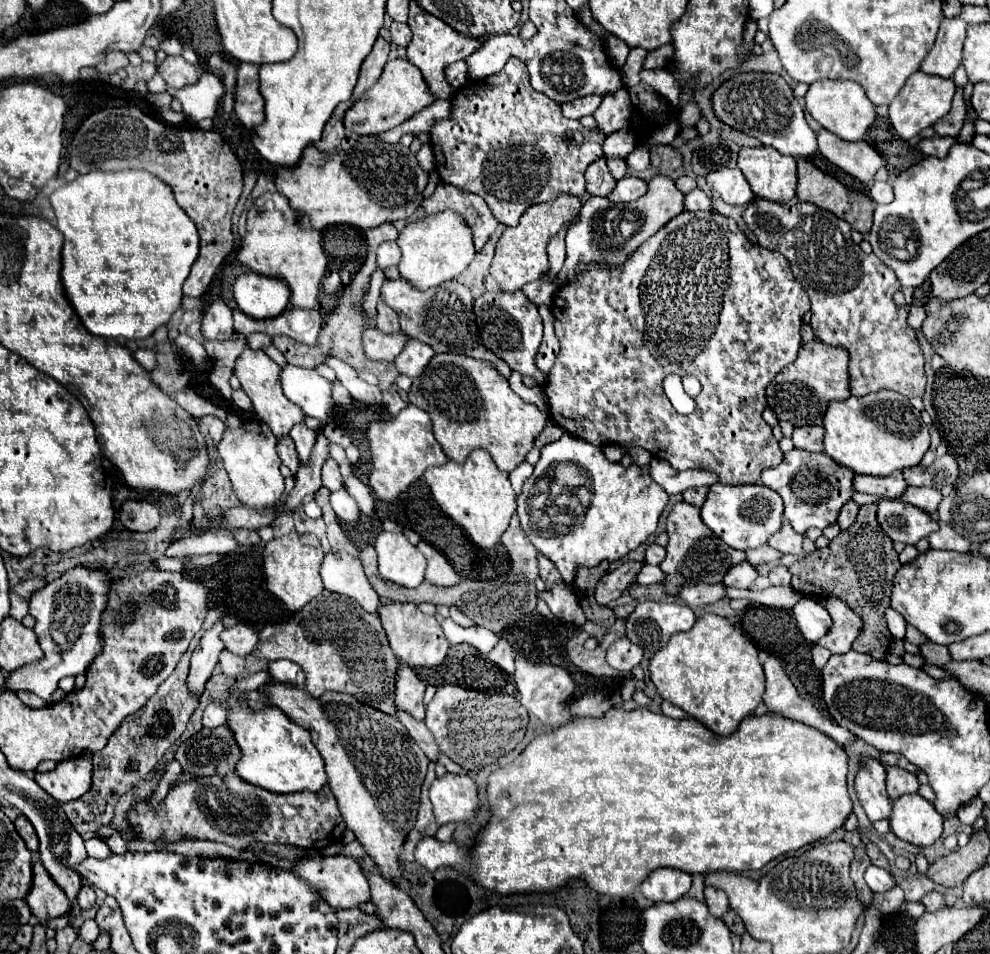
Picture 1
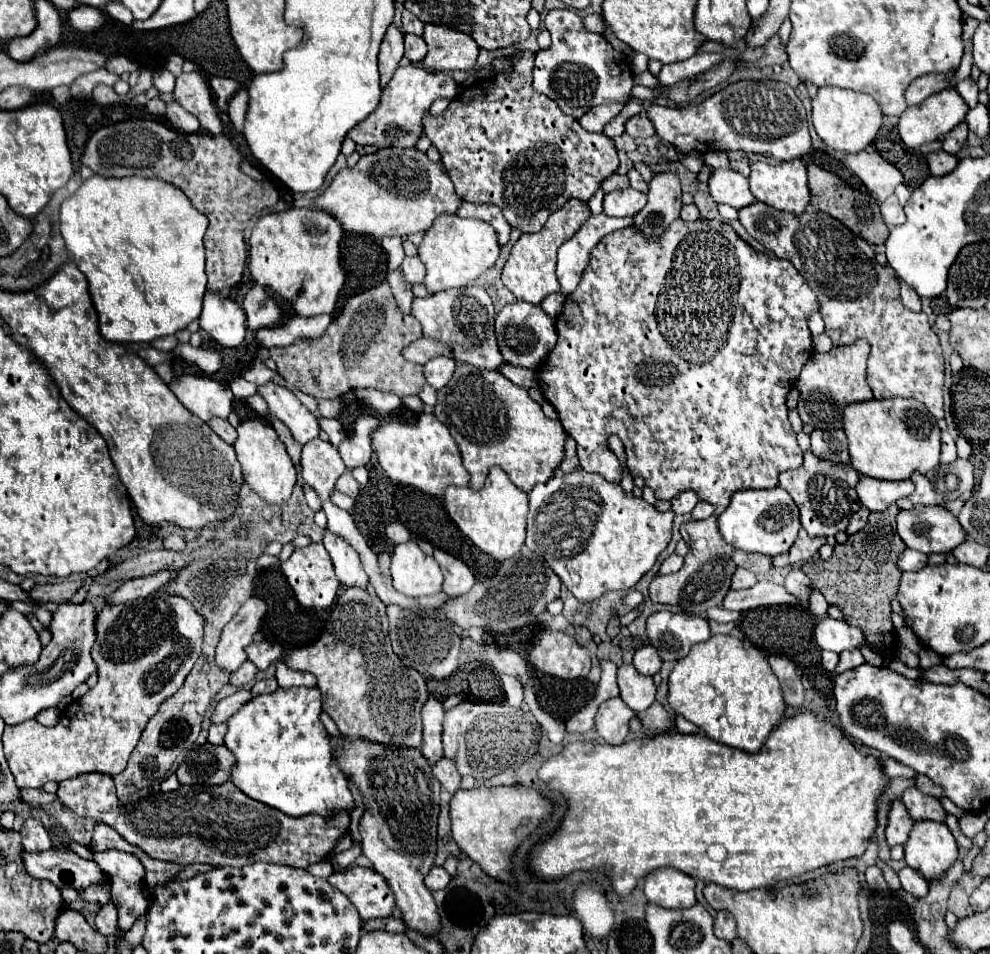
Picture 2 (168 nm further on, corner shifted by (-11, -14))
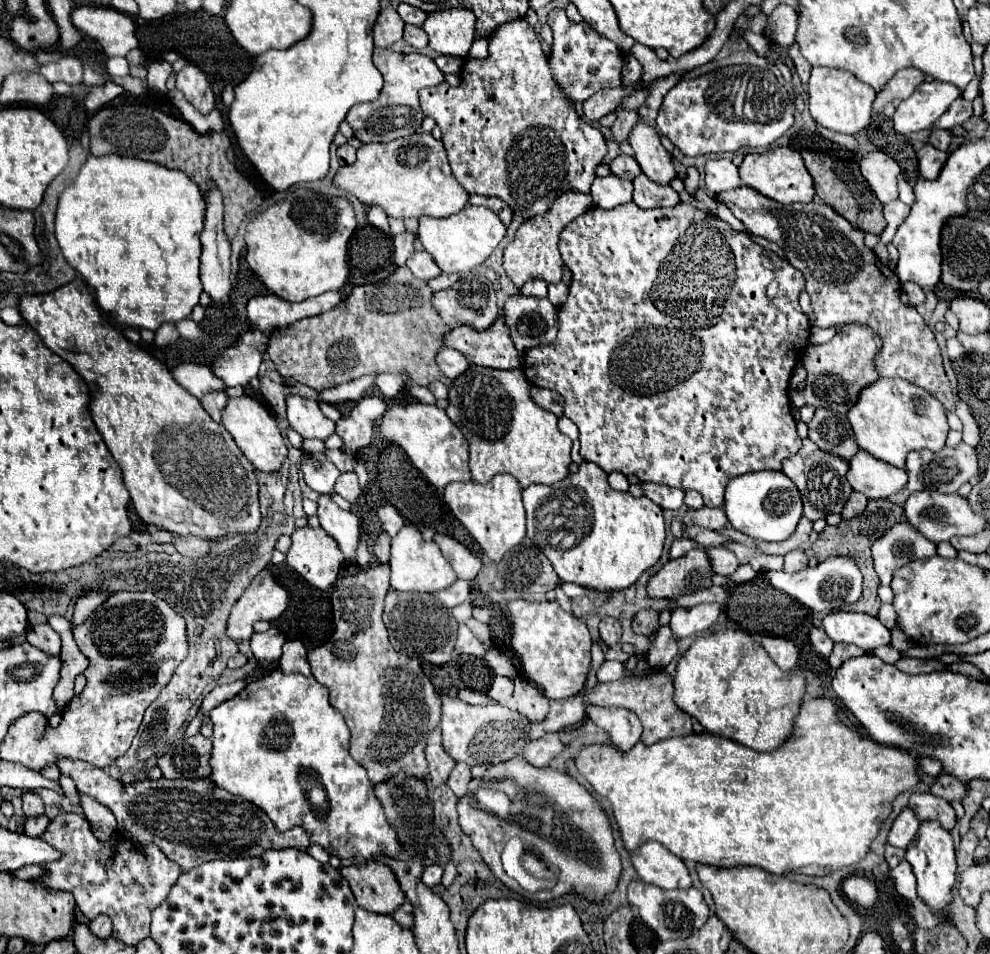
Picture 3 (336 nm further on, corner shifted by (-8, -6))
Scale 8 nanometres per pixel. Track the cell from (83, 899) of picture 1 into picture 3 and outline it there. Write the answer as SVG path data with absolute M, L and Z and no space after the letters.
M100 914L100 916L96 916L94 920L90 920L88 928L90 928L90 932L96 934L98 938L110 938L110 936L112 936L112 922L110 922L110 918L108 918L106 914Z

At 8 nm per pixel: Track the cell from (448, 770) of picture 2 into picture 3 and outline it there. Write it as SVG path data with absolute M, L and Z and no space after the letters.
M456 764L456 768L452 770L450 778L448 778L448 786L454 790L454 794L458 798L462 798L468 790L468 782L472 780L472 772L470 772L470 766L468 764Z

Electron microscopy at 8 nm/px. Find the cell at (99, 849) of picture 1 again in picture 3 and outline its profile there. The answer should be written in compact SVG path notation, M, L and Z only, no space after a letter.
M41 815L37 817L26 817L24 830L25 833L32 837L39 837L45 831L49 824L49 819L46 815Z

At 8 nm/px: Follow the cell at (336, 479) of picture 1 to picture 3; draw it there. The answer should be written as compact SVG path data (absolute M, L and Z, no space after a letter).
M346 472L346 474L340 474L340 478L336 480L336 486L334 486L334 492L340 494L344 500L348 502L354 502L358 496L360 496L360 486L358 486L358 478L354 472Z

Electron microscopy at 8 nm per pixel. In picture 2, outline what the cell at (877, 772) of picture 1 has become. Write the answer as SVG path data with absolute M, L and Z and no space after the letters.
M893 800L891 808L889 808L889 816L887 816L887 844L889 846L897 846L897 844L905 844L909 830L913 826L911 816L907 814L907 808L903 806L901 800Z

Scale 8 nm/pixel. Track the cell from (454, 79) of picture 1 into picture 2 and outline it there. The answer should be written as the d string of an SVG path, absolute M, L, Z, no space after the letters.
M399 66L395 70L395 76L391 82L383 88L381 100L375 112L371 112L365 122L359 122L359 126L349 130L349 138L361 146L373 144L377 148L385 146L401 146L401 148L413 148L421 136L421 126L423 126L423 116L429 112L431 104L437 98L447 98L453 100L459 92L459 82L445 74L445 72L435 72L429 74L421 66Z

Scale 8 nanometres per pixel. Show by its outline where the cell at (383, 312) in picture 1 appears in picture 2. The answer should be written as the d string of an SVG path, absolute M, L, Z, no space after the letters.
M399 270L389 272L389 274L387 274L387 282L391 284L391 292L393 292L393 298L395 298L395 302L397 302L397 308L399 308L403 314L409 314L409 312L411 312L411 302L413 302L411 284L401 276Z

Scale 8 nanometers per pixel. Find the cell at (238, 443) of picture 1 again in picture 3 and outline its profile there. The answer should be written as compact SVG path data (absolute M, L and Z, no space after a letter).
M242 394L238 398L228 398L228 404L222 410L222 426L232 434L232 438L236 440L236 444L246 454L246 458L254 464L256 470L262 470L262 472L280 470L288 450L286 450L282 434L278 430L276 418L264 404L260 404L258 400L246 396L246 394Z

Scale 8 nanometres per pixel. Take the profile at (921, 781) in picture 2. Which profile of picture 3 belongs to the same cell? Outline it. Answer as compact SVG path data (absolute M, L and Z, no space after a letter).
M940 774L940 778L932 786L932 794L948 802L962 802L968 794L968 784L960 782L960 778L952 778L950 774Z

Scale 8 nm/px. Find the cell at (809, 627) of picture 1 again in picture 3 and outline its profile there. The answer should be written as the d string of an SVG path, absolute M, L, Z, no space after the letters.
M830 612L824 616L822 626L832 642L856 644L864 652L890 644L890 630L878 618L864 612Z

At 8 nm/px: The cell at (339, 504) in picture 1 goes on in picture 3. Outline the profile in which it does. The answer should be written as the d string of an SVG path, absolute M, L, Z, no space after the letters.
M304 452L302 472L304 472L304 482L320 494L332 494L334 482L340 476L338 468L322 452Z

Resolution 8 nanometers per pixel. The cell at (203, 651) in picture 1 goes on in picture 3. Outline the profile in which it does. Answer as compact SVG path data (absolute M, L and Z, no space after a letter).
M262 570L240 600L234 604L228 618L228 636L236 642L250 640L256 620L276 620L288 608L288 592L276 582L270 570Z

